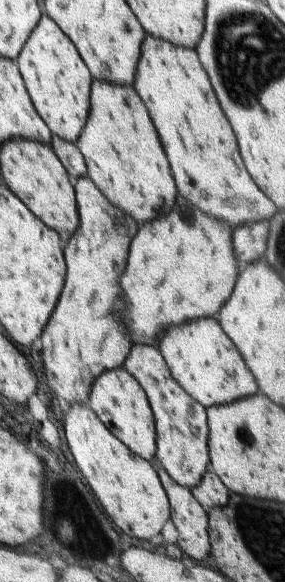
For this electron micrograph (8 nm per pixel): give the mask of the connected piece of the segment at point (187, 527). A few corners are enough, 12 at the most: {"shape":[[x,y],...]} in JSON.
{"shape":[[152,464],[168,496],[180,551],[208,562],[207,511]]}

